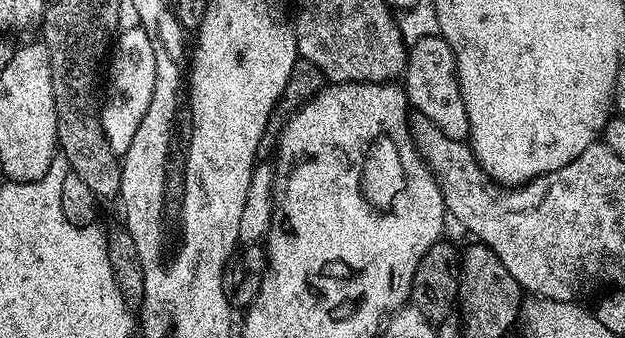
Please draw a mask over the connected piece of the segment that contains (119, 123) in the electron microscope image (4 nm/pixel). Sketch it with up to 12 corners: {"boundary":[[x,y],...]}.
{"boundary":[[146,28],[118,34],[103,133],[125,155],[153,99],[160,54]]}

